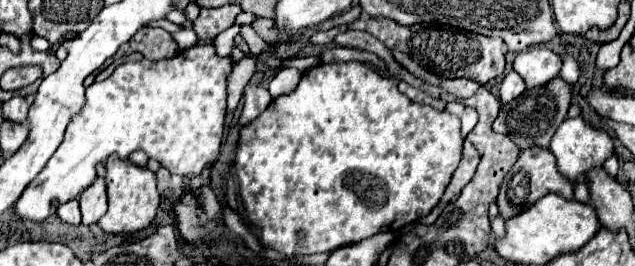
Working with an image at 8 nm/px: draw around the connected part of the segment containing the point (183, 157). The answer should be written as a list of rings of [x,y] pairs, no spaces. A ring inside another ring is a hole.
[[[198,43],[172,59],[124,63],[106,81],[92,83],[86,89],[88,101],[68,123],[62,145],[16,201],[16,215],[30,221],[54,215],[62,203],[92,185],[96,163],[104,163],[110,153],[128,159],[132,151],[142,149],[170,173],[200,175],[219,156],[226,121],[226,77],[232,65],[230,59],[214,53],[212,43]]]

